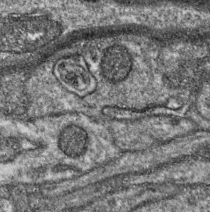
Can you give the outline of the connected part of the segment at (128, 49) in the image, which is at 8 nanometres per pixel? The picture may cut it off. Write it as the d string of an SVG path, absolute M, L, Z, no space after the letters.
M134 33L82 41L61 50L28 72L25 82L28 98L25 118L63 113L81 113L103 122L139 120L147 116L185 117L194 106L194 90L172 84L162 68L160 50L161 44L154 39Z

